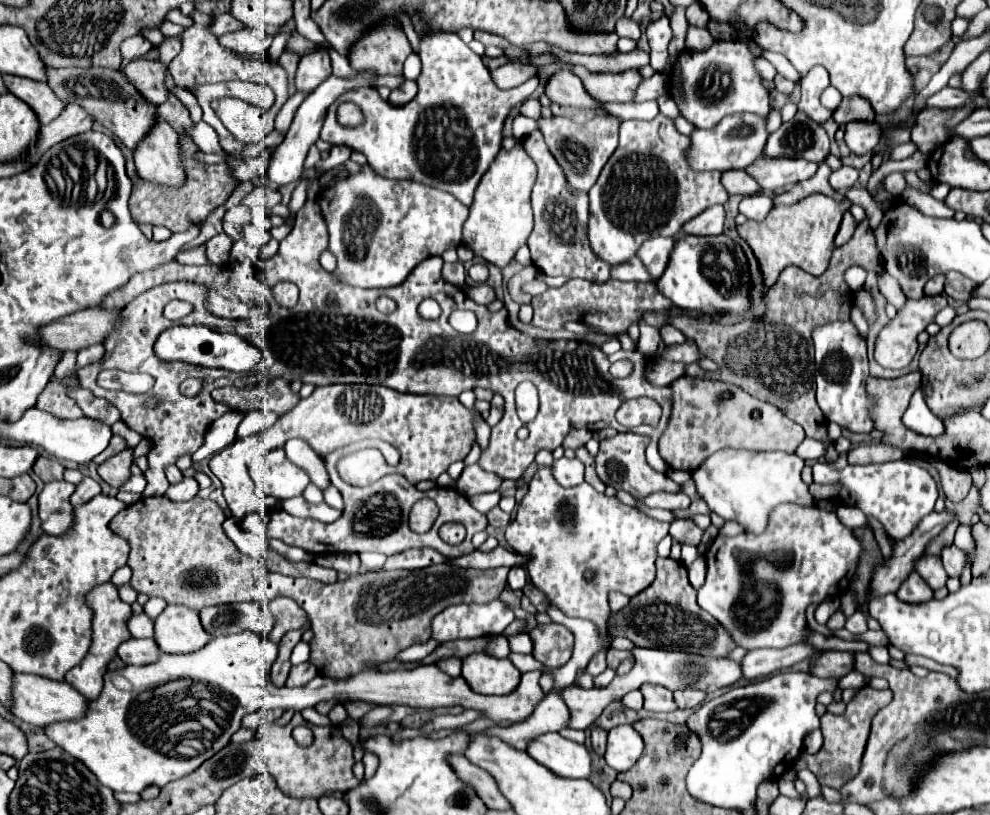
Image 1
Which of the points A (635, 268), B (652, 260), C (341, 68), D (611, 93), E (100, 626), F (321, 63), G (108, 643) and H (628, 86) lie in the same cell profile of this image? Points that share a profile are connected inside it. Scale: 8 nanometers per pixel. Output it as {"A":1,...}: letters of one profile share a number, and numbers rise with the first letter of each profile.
{"A":1,"B":2,"C":3,"D":4,"E":5,"F":6,"G":5,"H":4}

